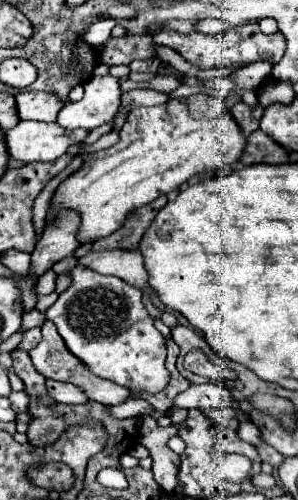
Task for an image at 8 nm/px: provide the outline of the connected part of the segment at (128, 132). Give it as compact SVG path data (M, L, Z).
M197 93L183 99L171 99L169 103L157 107L135 107L127 115L127 121L119 133L119 141L103 151L91 153L91 159L87 159L79 171L71 173L55 189L45 221L53 223L61 209L73 209L81 217L81 225L77 231L79 243L95 243L97 239L109 237L111 233L121 229L131 211L155 201L159 195L169 195L171 191L185 185L193 175L229 169L241 159L245 145L247 137L233 119L231 111L223 105L221 95Z

